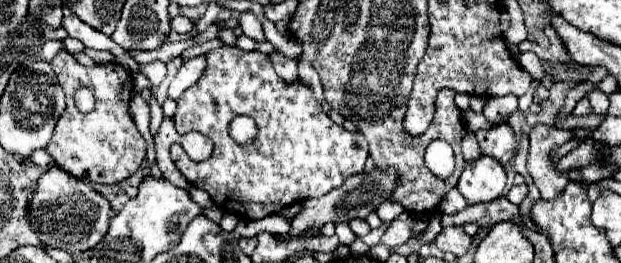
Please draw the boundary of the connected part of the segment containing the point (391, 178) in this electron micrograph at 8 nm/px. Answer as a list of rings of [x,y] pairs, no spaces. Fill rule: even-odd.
[[[368,157],[365,164],[365,171],[347,179],[341,187],[329,191],[327,195],[319,197],[319,199],[307,199],[303,201],[303,211],[291,219],[293,227],[291,227],[291,233],[289,237],[299,237],[303,231],[311,231],[313,235],[319,233],[319,229],[325,225],[325,223],[341,223],[341,221],[351,221],[351,219],[365,219],[371,211],[375,211],[383,201],[391,199],[391,193],[395,191],[397,183],[399,183],[399,173],[397,169],[389,167],[389,169],[379,169],[374,167],[374,161],[371,157]]]

